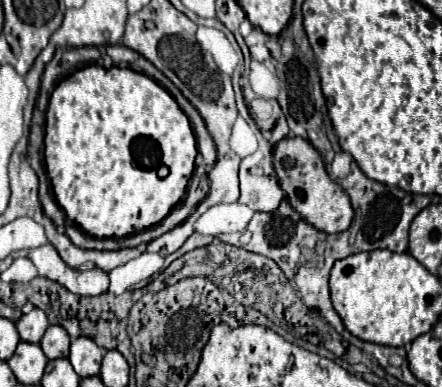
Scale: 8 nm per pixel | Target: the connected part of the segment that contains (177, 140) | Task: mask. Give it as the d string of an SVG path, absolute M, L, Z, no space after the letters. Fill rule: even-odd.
M88 64L56 84L48 106L44 138L48 178L56 202L84 232L96 238L122 238L162 222L180 202L194 172L196 138L188 116L184 116L176 100L156 80L132 68ZM162 164L170 168L166 178L156 174Z

